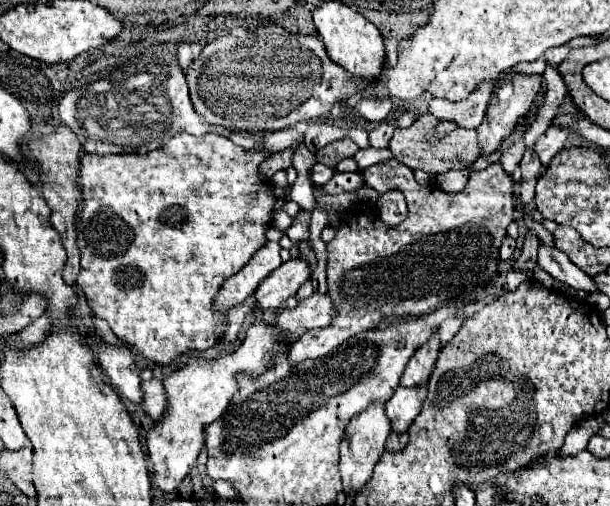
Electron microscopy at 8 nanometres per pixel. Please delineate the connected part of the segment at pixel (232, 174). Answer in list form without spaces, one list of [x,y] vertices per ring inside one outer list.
[[[173,135],[169,143],[165,143],[161,149],[137,155],[137,153],[121,153],[121,155],[83,155],[81,157],[81,179],[79,185],[83,187],[83,203],[77,213],[77,243],[81,249],[81,271],[77,277],[77,285],[81,285],[83,293],[89,299],[89,305],[93,313],[109,323],[113,333],[127,341],[133,351],[141,357],[145,357],[151,363],[161,363],[167,365],[171,363],[177,355],[183,355],[191,349],[195,351],[205,351],[213,345],[217,345],[217,339],[223,335],[227,327],[227,313],[215,311],[215,297],[223,283],[237,275],[249,259],[259,251],[267,239],[265,239],[265,229],[271,219],[273,219],[273,189],[259,179],[259,165],[265,161],[265,153],[261,151],[245,151],[237,147],[233,141],[229,141],[223,135]]]

